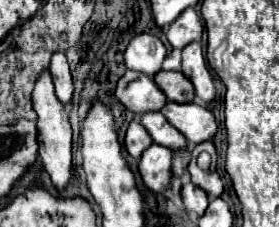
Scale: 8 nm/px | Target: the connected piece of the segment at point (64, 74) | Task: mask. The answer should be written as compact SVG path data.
M63 52L53 54L49 72L51 72L53 84L55 84L55 94L57 94L59 102L63 106L67 106L71 102L71 98L73 98L73 80L71 80L69 64L67 64L67 58L65 58Z

